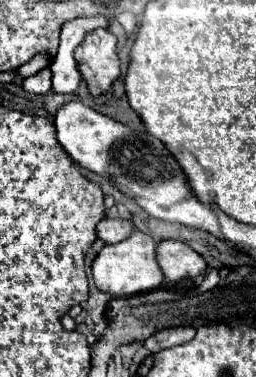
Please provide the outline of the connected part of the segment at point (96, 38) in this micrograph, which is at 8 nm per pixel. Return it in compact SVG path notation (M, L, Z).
M97 28L95 32L87 32L87 38L75 48L77 68L93 96L107 92L111 82L121 74L115 44L117 38L109 30Z

